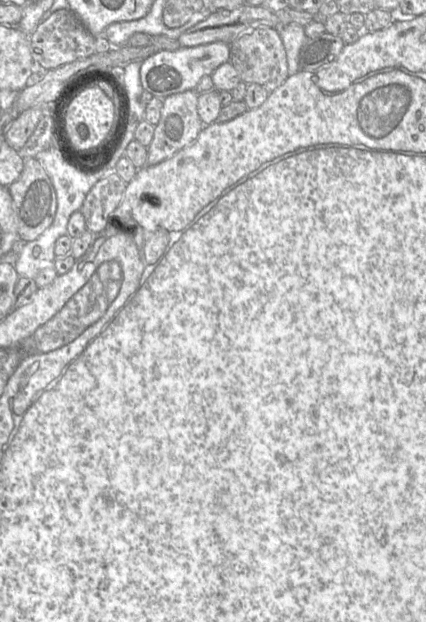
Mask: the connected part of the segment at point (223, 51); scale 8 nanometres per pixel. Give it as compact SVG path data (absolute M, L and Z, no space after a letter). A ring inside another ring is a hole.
M222 41L177 50L160 50L144 59L140 68L143 88L154 97L194 90L203 76L211 75L220 65L230 60L230 44Z

